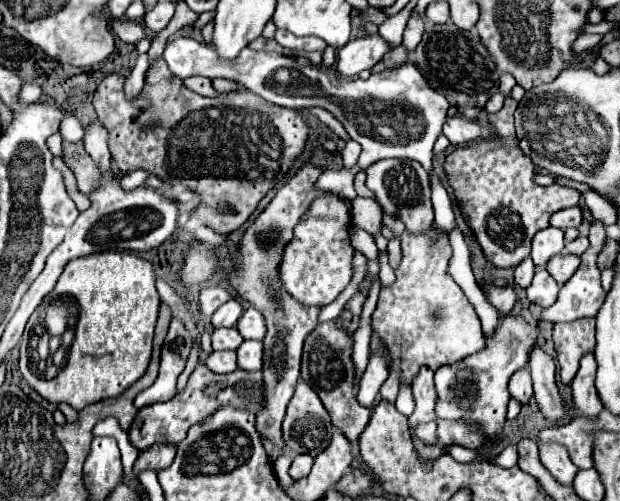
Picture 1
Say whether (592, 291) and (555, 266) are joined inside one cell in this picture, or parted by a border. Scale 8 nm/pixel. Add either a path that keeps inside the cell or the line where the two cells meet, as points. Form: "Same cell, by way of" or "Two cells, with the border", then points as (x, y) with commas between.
Two cells, with the border (560, 286), (564, 285), (574, 276), (581, 264), (580, 257)

